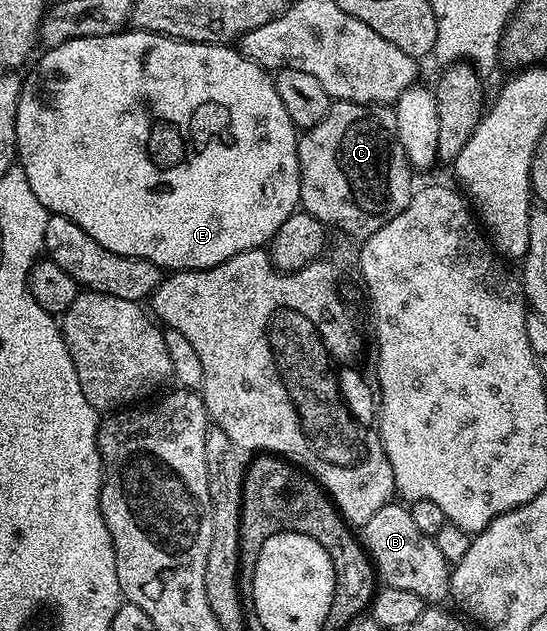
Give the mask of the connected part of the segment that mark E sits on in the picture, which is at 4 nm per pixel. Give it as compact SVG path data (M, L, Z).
M129 28L127 31L121 31L114 35L70 39L58 47L41 52L41 54L40 62L36 66L34 66L35 64L31 66L31 69L33 68L32 74L23 78L24 86L18 99L18 147L16 148L18 165L19 168L26 171L26 179L30 191L34 191L34 199L38 203L42 203L42 207L46 207L49 214L65 217L74 223L78 223L78 227L82 227L82 231L86 231L86 235L90 235L90 239L98 239L98 243L102 243L102 247L106 247L106 251L114 251L123 257L146 259L158 266L161 271L209 269L210 267L218 267L218 263L226 263L226 259L230 259L242 251L267 246L271 242L272 236L278 231L278 227L282 227L282 223L286 223L286 219L290 219L290 215L297 212L300 205L298 130L295 123L290 119L290 114L287 113L285 105L282 104L282 98L276 90L273 74L269 70L263 69L258 63L254 63L249 57L245 57L239 48L229 47L228 45L207 45L206 43L194 43L193 41L179 41L173 37L163 37L157 33L147 33L141 29Z

